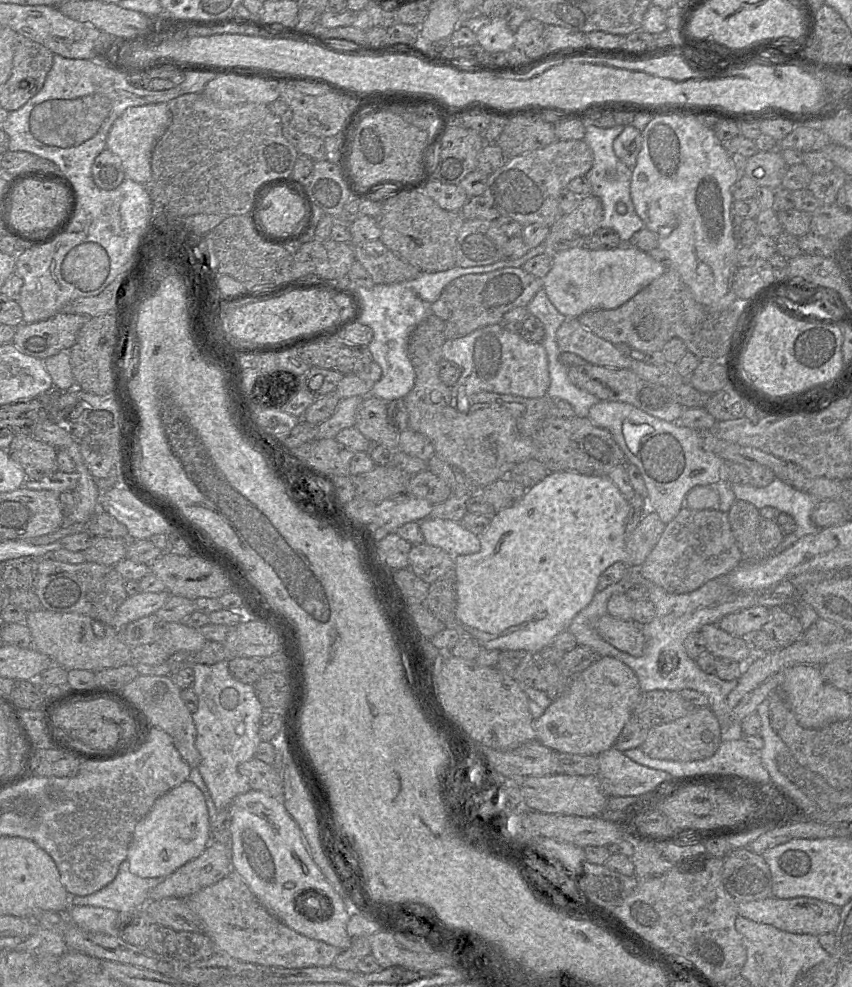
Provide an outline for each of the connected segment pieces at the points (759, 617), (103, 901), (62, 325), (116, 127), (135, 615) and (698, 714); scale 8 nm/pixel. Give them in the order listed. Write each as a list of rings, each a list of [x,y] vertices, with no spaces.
[[[757,606],[725,615],[717,625],[733,636],[744,637],[756,632],[766,624],[769,615],[769,608]]]
[[[125,859],[119,866],[116,877],[107,884],[105,887],[96,891],[87,896],[73,896],[69,894],[69,898],[71,898],[70,905],[71,906],[92,906],[99,908],[111,909],[116,912],[126,912],[126,911],[141,911],[144,908],[144,901],[148,899],[149,893],[152,889],[154,889],[163,878],[141,878],[134,874],[132,874],[129,870],[129,863]]]
[[[58,312],[36,323],[16,327],[12,343],[22,353],[44,360],[62,350],[70,350],[86,316]]]
[[[167,103],[128,107],[112,124],[106,139],[106,149],[117,155],[127,179],[145,184],[151,177],[151,156],[158,139],[170,124]]]
[[[166,590],[128,596],[117,609],[113,624],[109,626],[120,629],[132,621],[154,614],[167,602],[169,596]]]
[[[701,707],[672,722],[652,726],[640,748],[654,759],[691,762],[713,756],[721,743],[722,731],[716,715],[709,707]]]

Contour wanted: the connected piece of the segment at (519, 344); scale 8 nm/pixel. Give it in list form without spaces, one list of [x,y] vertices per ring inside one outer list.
[[[500,324],[476,329],[467,336],[446,340],[442,359],[460,369],[460,378],[451,387],[454,409],[469,410],[469,396],[479,392],[492,392],[520,396],[528,399],[547,396],[550,373],[547,352],[542,343],[528,342],[519,333],[506,331]]]

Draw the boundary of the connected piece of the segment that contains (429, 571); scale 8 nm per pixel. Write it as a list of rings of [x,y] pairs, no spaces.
[[[416,544],[409,552],[409,568],[427,584],[453,570],[453,566],[454,557],[439,547]]]

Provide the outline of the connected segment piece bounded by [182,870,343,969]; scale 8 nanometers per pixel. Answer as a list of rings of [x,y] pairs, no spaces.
[[[233,870],[217,883],[182,900],[201,918],[204,934],[212,940],[217,952],[224,952],[242,962],[289,969],[328,967],[333,965],[336,957],[343,951],[323,941],[306,937],[285,925],[257,900],[244,879]]]

